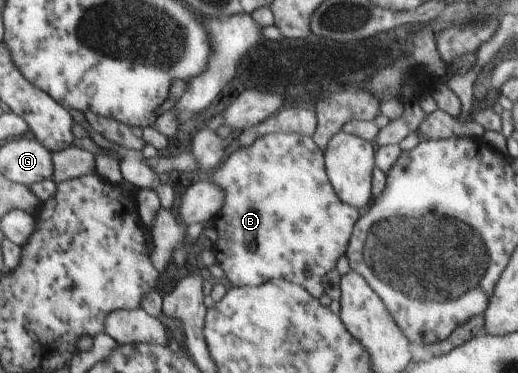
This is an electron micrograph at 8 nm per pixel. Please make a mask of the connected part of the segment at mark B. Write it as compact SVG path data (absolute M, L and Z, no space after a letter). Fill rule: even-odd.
M270 133L249 147L231 147L220 169L209 179L224 191L224 205L212 219L218 240L212 251L224 277L233 286L257 286L281 278L306 289L319 299L325 293L322 279L336 269L347 248L360 213L342 202L332 188L324 153L310 136L296 133Z

